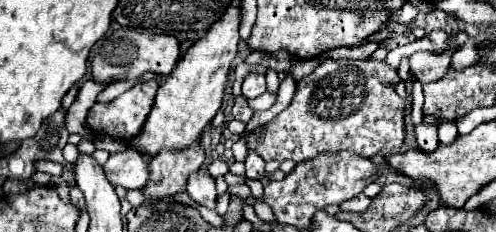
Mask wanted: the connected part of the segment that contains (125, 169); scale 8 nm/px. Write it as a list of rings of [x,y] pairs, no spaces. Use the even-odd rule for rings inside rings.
[[[134,149],[110,155],[108,163],[104,165],[104,173],[112,185],[122,185],[126,189],[142,189],[142,185],[146,185],[150,179],[148,159]]]

